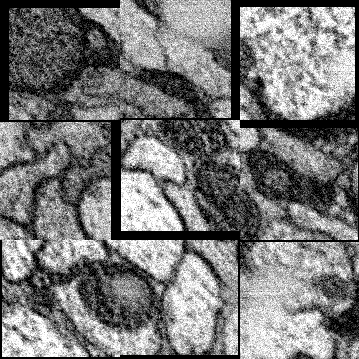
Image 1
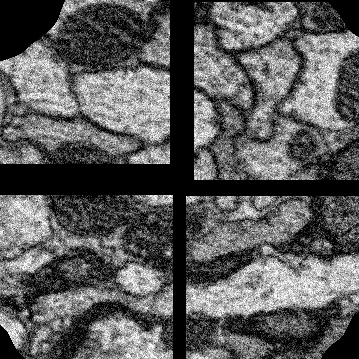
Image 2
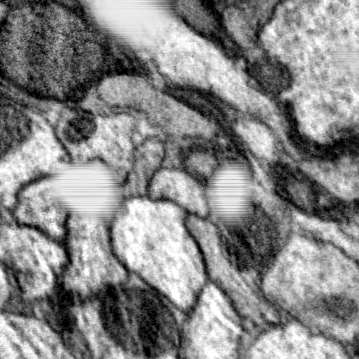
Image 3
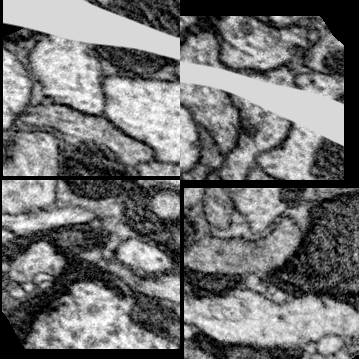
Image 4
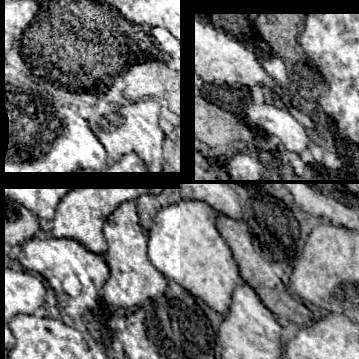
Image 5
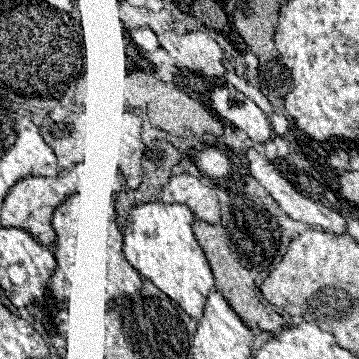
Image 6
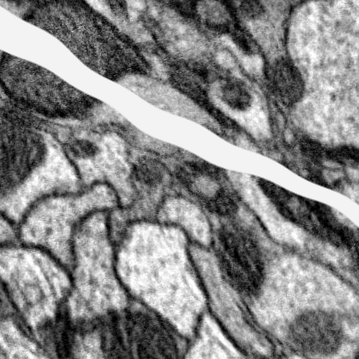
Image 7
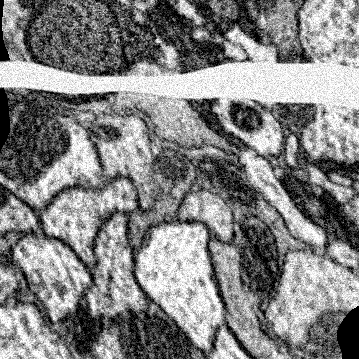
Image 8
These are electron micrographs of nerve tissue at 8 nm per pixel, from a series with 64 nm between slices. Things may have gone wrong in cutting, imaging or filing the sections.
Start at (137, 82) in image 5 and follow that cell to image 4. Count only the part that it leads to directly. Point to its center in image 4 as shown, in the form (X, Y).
(278, 244)

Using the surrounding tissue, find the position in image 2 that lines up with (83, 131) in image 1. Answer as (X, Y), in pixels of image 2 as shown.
(260, 162)

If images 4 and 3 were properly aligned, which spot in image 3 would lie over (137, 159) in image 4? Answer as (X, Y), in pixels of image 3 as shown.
(203, 224)

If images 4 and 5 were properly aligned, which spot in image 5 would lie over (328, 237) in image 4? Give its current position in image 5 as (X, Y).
(106, 57)

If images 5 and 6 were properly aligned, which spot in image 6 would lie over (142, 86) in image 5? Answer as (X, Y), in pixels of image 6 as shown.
(129, 98)

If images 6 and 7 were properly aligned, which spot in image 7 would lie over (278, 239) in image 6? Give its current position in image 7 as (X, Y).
(262, 262)

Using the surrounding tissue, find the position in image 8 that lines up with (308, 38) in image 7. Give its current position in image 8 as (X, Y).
(321, 27)

